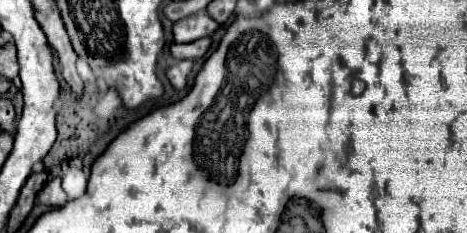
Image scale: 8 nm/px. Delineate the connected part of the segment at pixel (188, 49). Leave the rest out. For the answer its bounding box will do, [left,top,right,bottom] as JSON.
[171,37,211,59]

